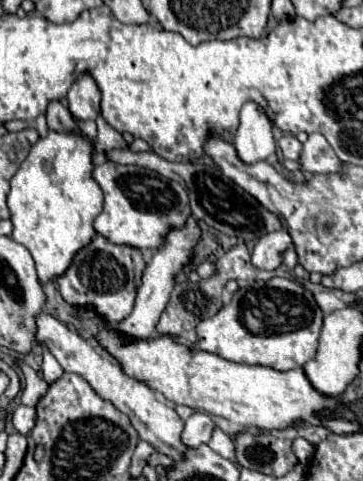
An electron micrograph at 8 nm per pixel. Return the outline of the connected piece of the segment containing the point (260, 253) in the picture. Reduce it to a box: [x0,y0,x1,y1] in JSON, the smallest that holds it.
[253,229,291,269]

